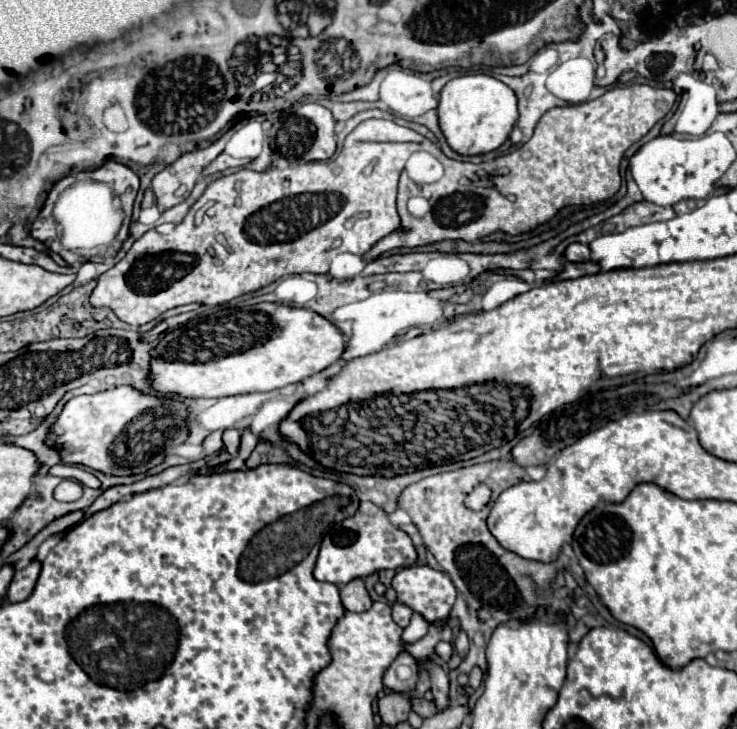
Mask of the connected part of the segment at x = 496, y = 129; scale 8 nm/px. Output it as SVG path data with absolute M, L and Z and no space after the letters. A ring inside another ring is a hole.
M467 74L449 80L439 94L437 114L447 144L461 156L477 156L497 150L509 138L519 118L515 92L487 74Z

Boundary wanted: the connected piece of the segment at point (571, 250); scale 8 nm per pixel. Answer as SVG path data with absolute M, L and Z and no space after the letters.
M579 242L569 244L567 250L565 250L565 260L567 262L589 262L591 260L591 250L589 250L589 246L579 244Z

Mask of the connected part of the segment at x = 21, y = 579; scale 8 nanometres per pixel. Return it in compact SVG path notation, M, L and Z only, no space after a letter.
M31 560L23 570L15 572L11 586L7 590L7 600L11 604L27 600L31 596L35 584L37 584L37 578L39 578L39 570L41 570L41 564L37 560Z

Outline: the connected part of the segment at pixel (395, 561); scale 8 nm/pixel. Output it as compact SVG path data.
M361 502L361 508L355 516L345 518L341 524L335 524L323 538L319 558L313 570L313 576L319 582L349 584L357 578L367 578L379 570L397 570L407 568L417 562L417 550L407 532L389 522L389 516L383 508L373 502Z

